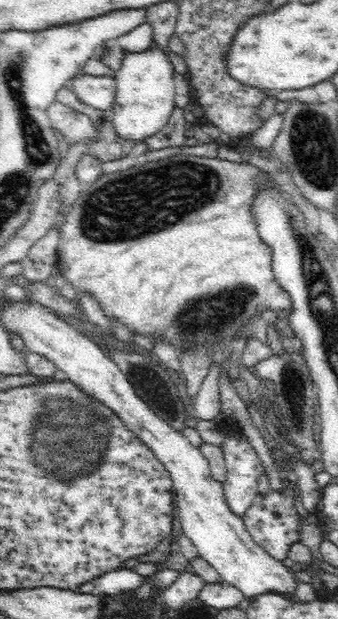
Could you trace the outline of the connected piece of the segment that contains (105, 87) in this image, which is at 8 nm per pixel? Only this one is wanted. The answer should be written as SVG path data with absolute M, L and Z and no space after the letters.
M81 74L69 82L77 98L95 110L111 110L115 102L115 79L110 76Z

